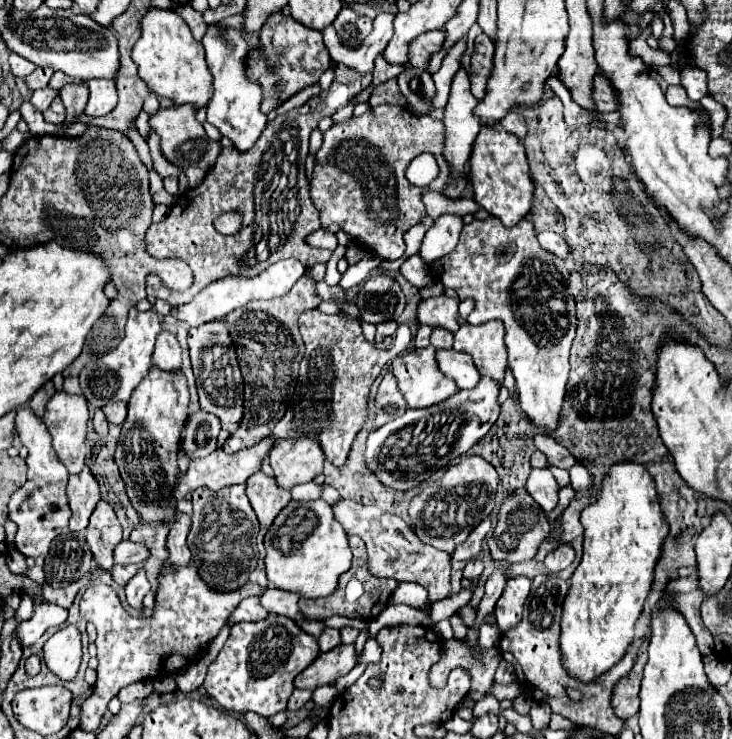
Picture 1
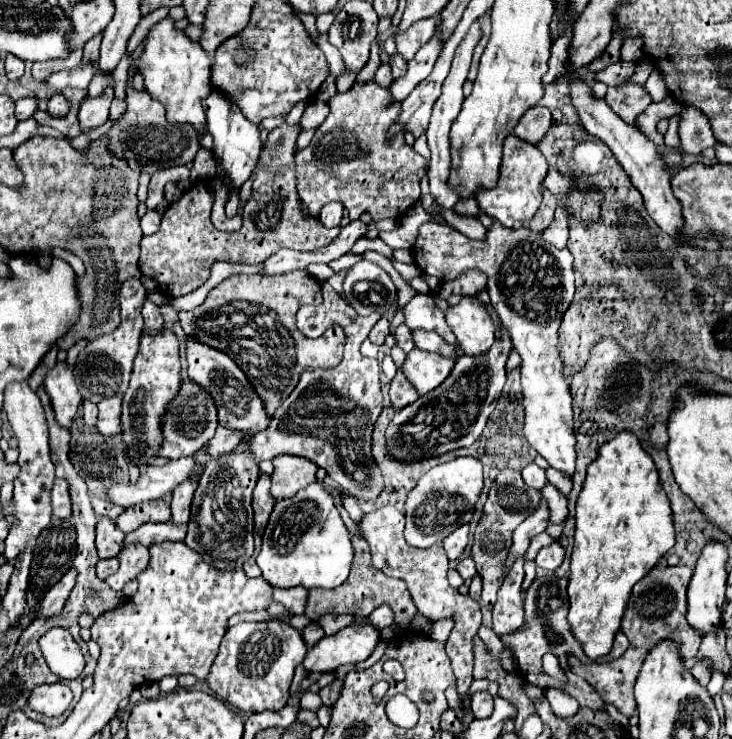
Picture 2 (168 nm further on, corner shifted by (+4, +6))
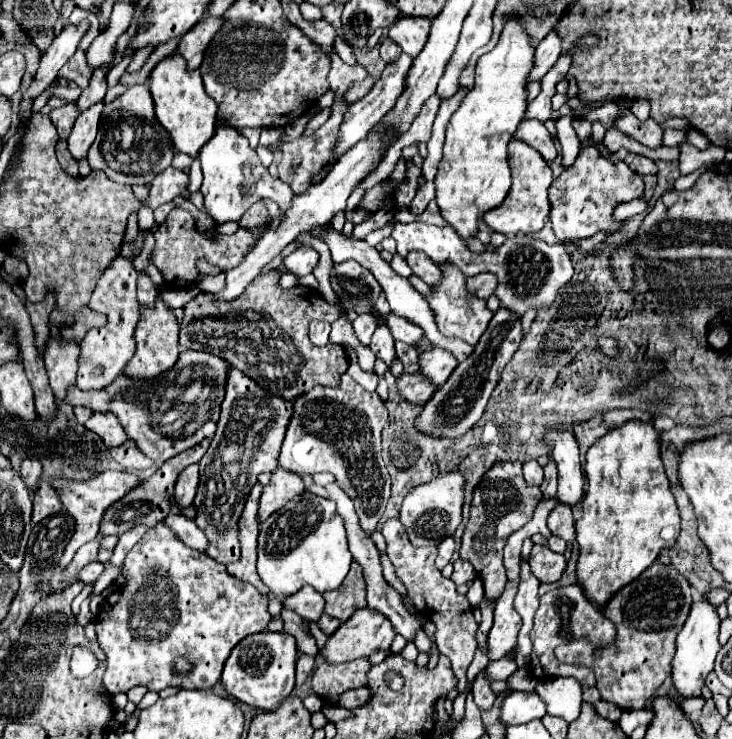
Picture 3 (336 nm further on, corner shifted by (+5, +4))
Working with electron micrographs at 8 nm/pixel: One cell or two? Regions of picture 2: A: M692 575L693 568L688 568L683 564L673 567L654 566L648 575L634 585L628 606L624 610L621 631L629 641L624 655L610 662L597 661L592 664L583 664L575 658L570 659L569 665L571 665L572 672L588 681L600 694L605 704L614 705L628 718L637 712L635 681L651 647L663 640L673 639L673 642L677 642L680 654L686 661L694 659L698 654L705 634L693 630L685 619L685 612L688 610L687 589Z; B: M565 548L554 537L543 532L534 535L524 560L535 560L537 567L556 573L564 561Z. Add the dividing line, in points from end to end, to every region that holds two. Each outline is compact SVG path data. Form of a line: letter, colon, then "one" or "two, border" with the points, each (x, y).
A: one
B: two, border (557, 542), (545, 545), (536, 554), (535, 559)

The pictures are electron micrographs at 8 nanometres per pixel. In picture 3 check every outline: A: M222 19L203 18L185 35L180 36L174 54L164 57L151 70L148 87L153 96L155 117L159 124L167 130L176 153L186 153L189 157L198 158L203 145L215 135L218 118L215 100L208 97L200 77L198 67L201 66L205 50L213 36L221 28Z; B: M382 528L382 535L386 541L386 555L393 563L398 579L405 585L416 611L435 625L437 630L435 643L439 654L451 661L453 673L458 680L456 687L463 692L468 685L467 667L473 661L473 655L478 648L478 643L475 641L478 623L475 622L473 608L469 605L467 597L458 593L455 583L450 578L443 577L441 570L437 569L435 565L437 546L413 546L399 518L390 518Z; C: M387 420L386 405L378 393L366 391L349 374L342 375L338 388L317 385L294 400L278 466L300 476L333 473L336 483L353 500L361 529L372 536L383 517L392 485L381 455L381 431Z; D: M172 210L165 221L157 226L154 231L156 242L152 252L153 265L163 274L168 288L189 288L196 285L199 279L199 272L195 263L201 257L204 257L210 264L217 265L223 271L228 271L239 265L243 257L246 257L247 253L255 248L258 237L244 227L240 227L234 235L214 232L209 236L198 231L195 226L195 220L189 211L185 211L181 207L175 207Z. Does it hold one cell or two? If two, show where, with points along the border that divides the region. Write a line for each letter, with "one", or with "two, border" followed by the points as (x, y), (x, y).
A: two, border (174, 54), (177, 53), (184, 60), (188, 68), (197, 70)
B: one
C: one
D: one

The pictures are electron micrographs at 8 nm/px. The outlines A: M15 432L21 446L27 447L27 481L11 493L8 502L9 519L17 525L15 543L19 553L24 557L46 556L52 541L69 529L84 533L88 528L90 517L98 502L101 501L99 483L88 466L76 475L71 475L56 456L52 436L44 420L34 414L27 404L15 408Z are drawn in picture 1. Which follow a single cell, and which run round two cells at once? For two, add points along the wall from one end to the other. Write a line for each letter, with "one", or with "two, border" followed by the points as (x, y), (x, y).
A: two, border (69, 474), (64, 490), (68, 507), (71, 511), (68, 518), (68, 528)

